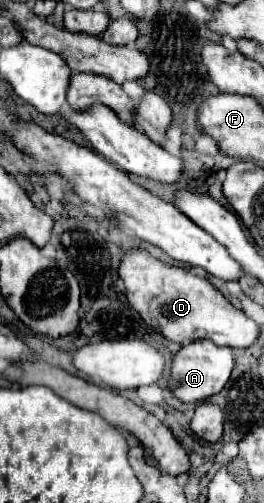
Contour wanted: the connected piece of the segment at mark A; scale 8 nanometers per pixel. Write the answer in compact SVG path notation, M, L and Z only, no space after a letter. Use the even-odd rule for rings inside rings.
M192 341L184 345L174 361L172 361L172 371L170 371L170 391L174 393L176 399L184 403L202 403L204 399L216 395L222 391L226 385L230 373L234 367L234 353L232 349L226 347L216 347L212 341Z

